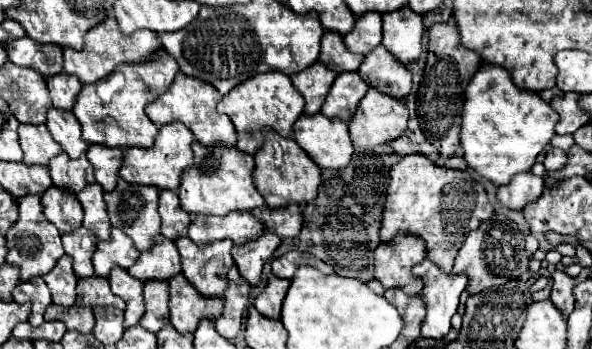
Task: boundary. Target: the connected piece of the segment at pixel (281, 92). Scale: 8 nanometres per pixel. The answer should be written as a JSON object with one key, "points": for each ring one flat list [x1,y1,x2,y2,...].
{"points":[[257,74,257,78,249,78,249,82,243,82,237,86,237,90,231,90,227,96,221,98,217,104,217,112,223,112,231,118,231,122,237,128,239,142,237,148,255,154,255,150,263,144,261,128,273,128,281,136,291,136,295,120,303,114,303,98,297,88,291,86,291,78,287,74]]}

